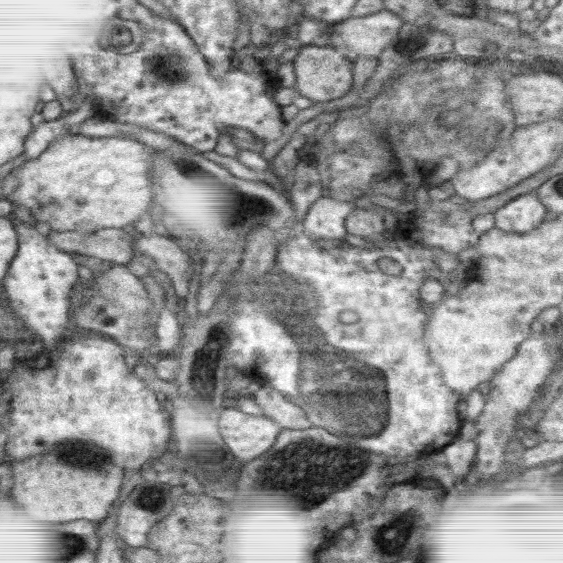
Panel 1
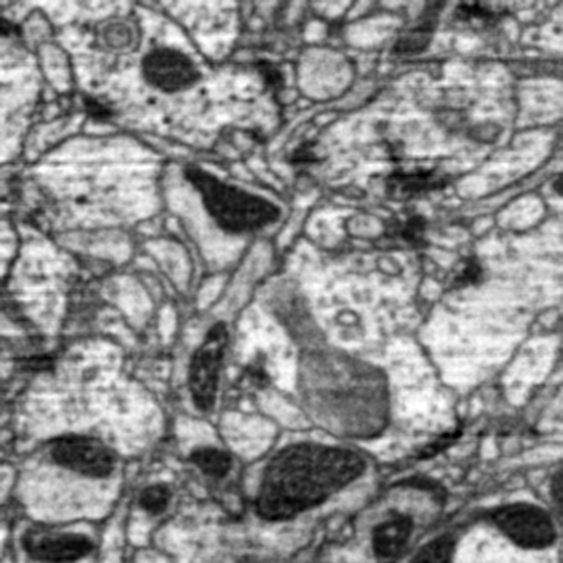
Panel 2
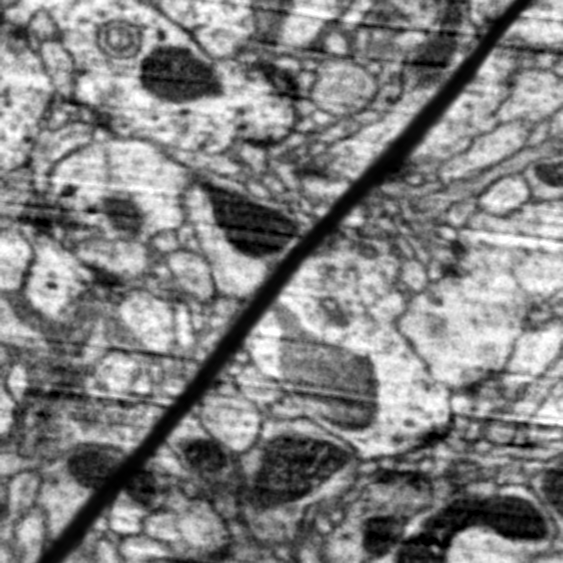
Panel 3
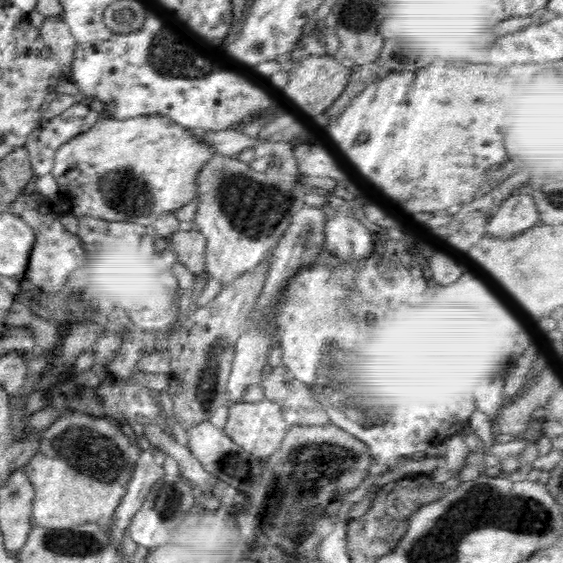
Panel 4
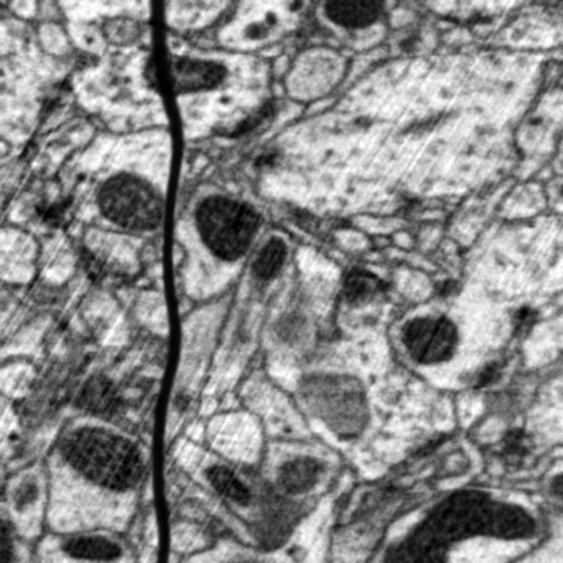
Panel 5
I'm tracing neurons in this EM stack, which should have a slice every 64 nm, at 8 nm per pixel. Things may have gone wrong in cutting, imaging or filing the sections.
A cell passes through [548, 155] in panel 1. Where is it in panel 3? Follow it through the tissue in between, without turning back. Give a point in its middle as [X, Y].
[489, 150]

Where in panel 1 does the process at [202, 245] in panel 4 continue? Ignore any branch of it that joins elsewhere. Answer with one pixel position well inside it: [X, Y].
[166, 256]

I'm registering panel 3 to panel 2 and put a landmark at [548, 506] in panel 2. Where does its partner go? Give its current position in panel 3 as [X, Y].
[542, 501]

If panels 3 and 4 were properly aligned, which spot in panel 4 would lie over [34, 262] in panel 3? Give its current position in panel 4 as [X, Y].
[32, 244]

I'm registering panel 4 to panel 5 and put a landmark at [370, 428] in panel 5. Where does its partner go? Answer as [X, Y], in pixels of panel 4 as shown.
[391, 416]

